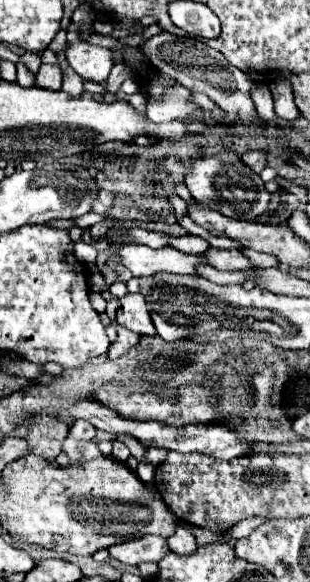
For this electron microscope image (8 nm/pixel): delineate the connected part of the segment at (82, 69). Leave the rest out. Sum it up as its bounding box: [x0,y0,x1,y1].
[67,28,115,82]

